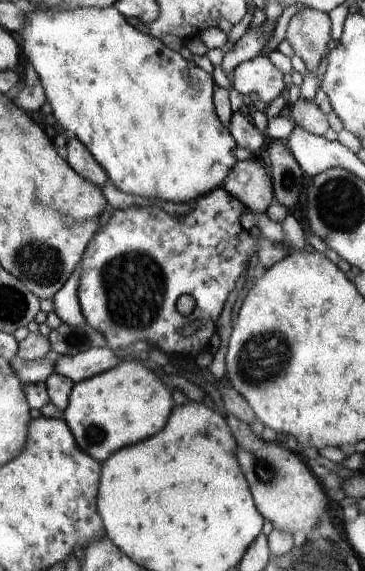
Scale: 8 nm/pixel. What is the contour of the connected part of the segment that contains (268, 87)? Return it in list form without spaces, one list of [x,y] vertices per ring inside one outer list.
[[[261,53],[256,58],[241,62],[234,70],[234,88],[267,105],[280,95],[285,84],[283,74]]]

